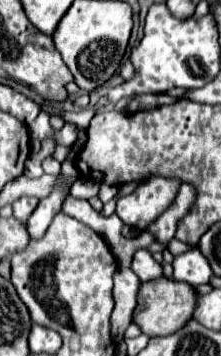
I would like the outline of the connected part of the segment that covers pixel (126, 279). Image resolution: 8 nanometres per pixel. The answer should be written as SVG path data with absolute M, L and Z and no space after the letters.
M117 270L115 274L115 310L111 314L111 326L115 340L121 340L127 326L133 320L133 312L137 308L137 292L141 290L141 280L133 270Z

